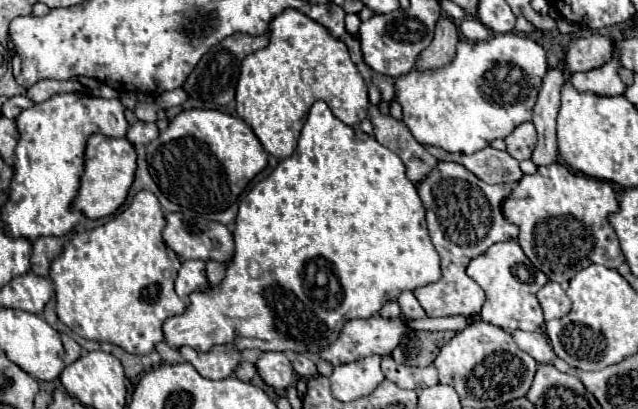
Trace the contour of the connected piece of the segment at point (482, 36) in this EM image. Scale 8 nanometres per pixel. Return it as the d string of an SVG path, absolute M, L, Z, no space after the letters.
M468 17L459 26L462 37L469 41L484 41L489 36L489 30L477 18Z

